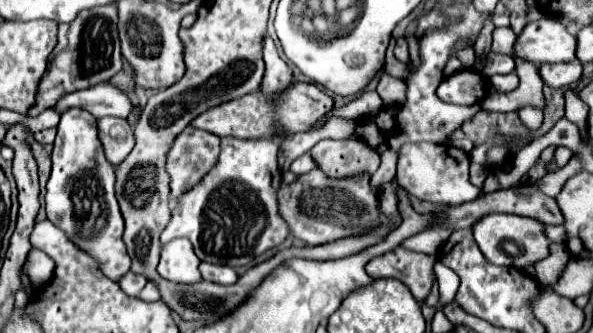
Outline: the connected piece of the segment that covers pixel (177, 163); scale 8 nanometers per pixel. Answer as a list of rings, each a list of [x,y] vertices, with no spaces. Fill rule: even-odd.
[[[188,125],[172,141],[168,155],[166,155],[166,173],[170,175],[170,201],[178,203],[180,195],[184,195],[192,187],[196,187],[200,183],[200,179],[218,163],[218,155],[220,155],[220,137]]]

